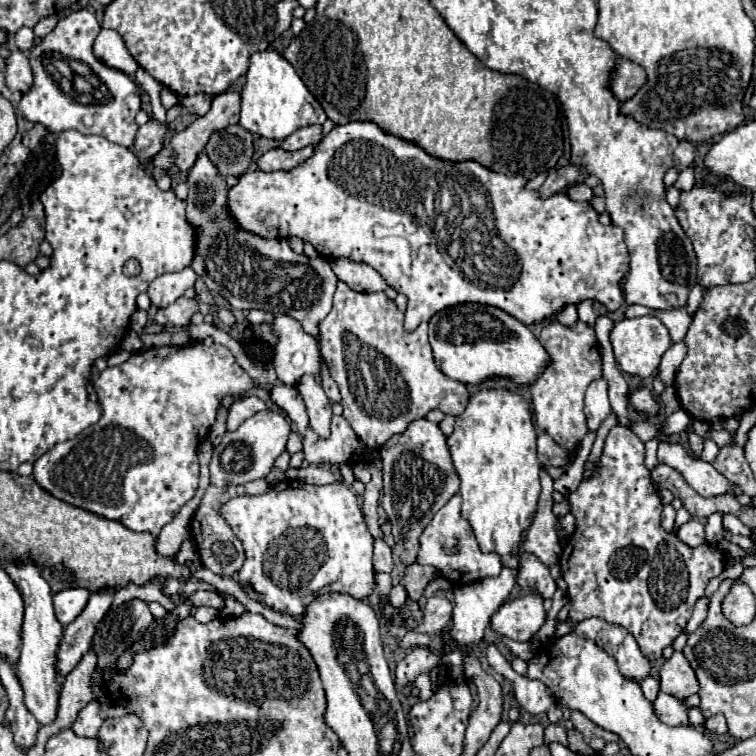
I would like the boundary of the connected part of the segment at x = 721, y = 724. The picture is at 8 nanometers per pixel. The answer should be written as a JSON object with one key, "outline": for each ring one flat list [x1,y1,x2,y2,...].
{"outline":[[716,714,716,716,708,718,704,726,706,726,708,732,712,732,712,734,716,734,716,736,722,736,722,734,728,732,728,728,726,728,726,720,724,720,722,714]]}

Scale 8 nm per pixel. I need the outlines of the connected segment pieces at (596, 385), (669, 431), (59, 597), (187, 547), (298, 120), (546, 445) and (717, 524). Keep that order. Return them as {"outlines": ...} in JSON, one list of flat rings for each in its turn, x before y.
{"outlines":[[[604,378,594,380,588,390,586,390,586,420,588,420,588,430,596,432,602,420,610,414,610,402,608,402,608,382]],[[678,410,678,412,674,412,672,416,668,416,666,422,664,422,662,426,658,426,658,428,660,428,660,434,664,434,664,436,672,436,672,434,682,432,690,422,692,422,690,416,688,416,684,410]],[[70,588,54,594,54,610,58,622,62,626,68,626,84,610,84,604,88,604,88,596,90,592,84,588]],[[188,536,188,538,184,540,184,544,180,546,180,552,176,554,176,560,178,560,180,564,186,564,186,562,200,564,200,560,198,560,198,552,196,552,196,544,192,542,190,536]],[[266,48,262,54,256,52,250,56,250,68,242,86,242,110,240,110,240,126,252,134,284,140,298,128,308,124,324,124,326,114,316,98,308,92,296,70,284,56,274,50]],[[546,432,538,436,538,460,544,466,566,466,568,464,568,454,564,448,560,448]],[[714,514,712,522,706,522,706,542,708,544,720,544,724,540,724,526,722,516]]]}

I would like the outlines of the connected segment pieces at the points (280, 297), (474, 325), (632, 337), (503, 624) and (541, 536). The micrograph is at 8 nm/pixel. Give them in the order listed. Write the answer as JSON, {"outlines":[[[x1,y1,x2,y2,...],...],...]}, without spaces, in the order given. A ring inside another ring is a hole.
{"outlines":[[[200,154,188,174,190,194,186,198,186,220,194,228,194,258,190,268,204,280,210,292,220,294,236,310,264,310,288,314,300,320,304,332,318,338,320,320,332,308,338,278,324,258,294,254,286,238,264,240,254,232,242,230,228,210,228,184,218,168]],[[456,304,440,310,430,318,430,346,434,350,434,360,440,370,452,380,460,380,464,384,482,384,490,378,510,378,516,386,534,384,538,374,550,364,550,356,538,338,530,332,526,324,506,314,500,308,484,306,484,304]],[[656,316,626,318,626,320,618,322,610,332,610,342,612,342,614,356,616,356,620,370,626,374,632,374,632,376,640,376,640,378,654,376,658,366,660,366,662,354,672,346,672,340,670,340,666,326]],[[530,594,502,604,492,616,490,626,498,634,504,634,516,642,528,642,540,630,544,620,544,598,540,594]],[[542,470,540,474,542,482,542,494,538,500,538,510,532,520,532,526,526,532,526,538,522,542,522,550,528,554,534,554,542,564,554,566,558,564,560,558,560,542,558,542,558,532,556,532,556,522,558,518,552,512,552,478]]]}

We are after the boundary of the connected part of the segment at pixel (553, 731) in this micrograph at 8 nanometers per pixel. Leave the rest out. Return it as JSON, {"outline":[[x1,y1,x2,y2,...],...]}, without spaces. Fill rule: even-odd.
{"outline":[[550,724,550,726,546,728,544,740,546,740,546,742,558,742,558,744,568,746,568,740,566,740,566,728,560,726,560,724]]}

